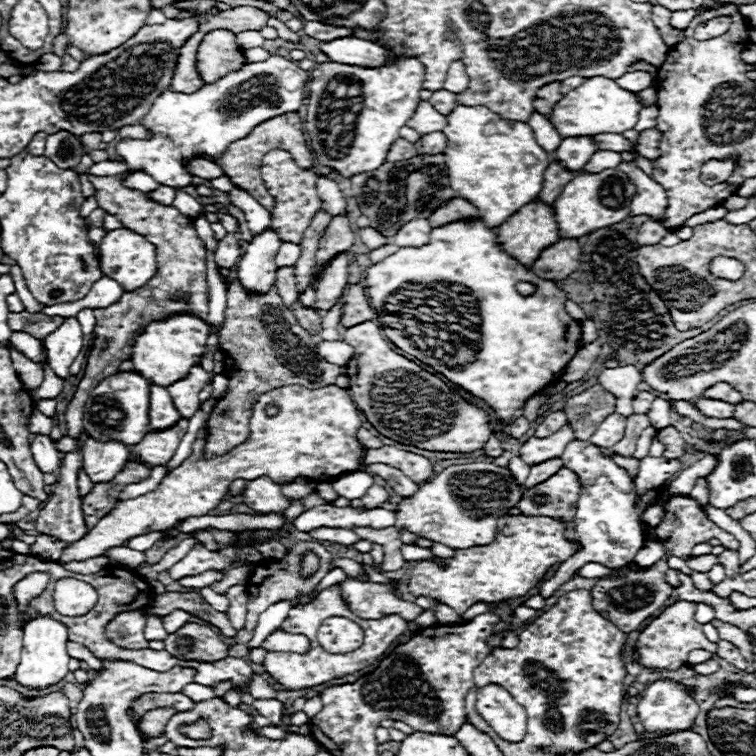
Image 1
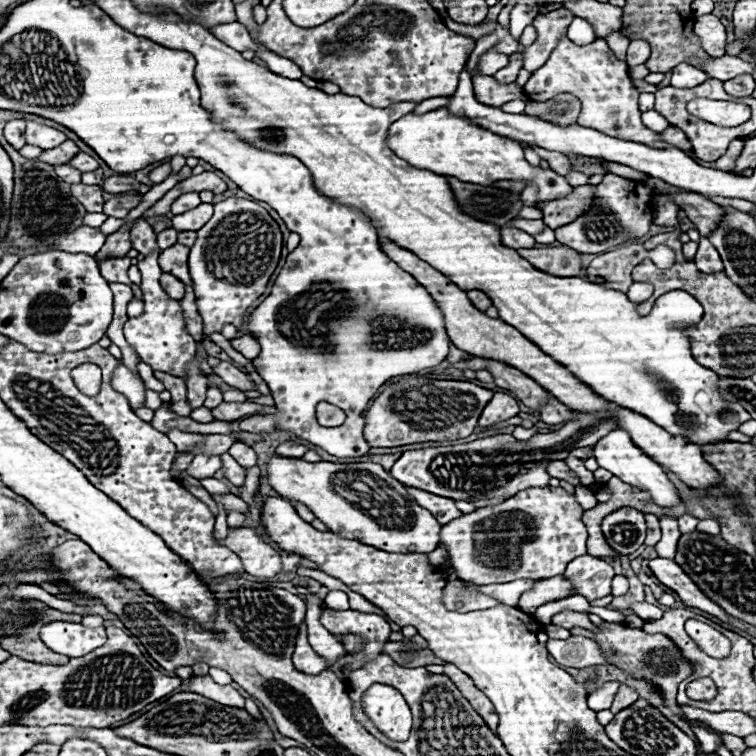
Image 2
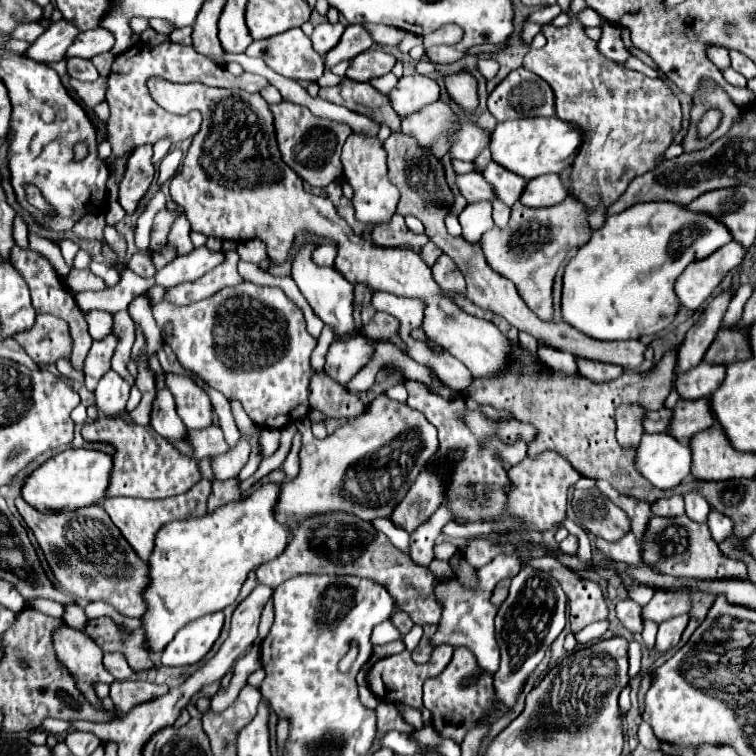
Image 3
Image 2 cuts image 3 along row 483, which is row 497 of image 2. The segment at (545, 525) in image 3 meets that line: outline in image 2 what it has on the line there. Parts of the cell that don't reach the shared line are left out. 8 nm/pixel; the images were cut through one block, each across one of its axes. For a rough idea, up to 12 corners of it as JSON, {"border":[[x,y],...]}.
{"border":[[526,488],[440,530],[474,584],[550,578],[586,554],[582,506]]}

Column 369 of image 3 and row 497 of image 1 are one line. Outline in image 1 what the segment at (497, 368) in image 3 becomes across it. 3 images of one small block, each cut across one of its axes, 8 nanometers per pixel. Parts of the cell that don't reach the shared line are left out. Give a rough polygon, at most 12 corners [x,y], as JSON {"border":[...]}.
{"border":[[268,476],[246,480],[242,502],[260,514],[290,506]]}

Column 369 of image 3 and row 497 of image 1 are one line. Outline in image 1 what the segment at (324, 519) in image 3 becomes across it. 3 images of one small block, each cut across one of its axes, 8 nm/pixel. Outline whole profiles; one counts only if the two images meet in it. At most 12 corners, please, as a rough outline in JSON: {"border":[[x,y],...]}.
{"border":[[560,468],[524,490],[516,508],[524,516],[570,522],[580,480]]}

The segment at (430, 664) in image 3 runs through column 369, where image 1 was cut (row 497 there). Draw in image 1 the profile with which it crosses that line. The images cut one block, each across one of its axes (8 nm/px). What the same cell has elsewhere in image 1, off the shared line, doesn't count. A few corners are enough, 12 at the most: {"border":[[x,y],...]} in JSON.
{"border":[[674,496],[664,504],[656,540],[668,556],[688,558],[712,538],[740,548],[730,532],[706,518],[694,500]]}

